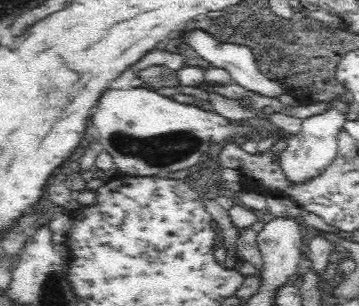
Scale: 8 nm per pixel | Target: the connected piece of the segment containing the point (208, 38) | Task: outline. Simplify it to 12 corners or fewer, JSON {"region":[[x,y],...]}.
{"region":[[198,29],[181,36],[231,82],[276,99],[286,94],[262,75],[249,47]]}

